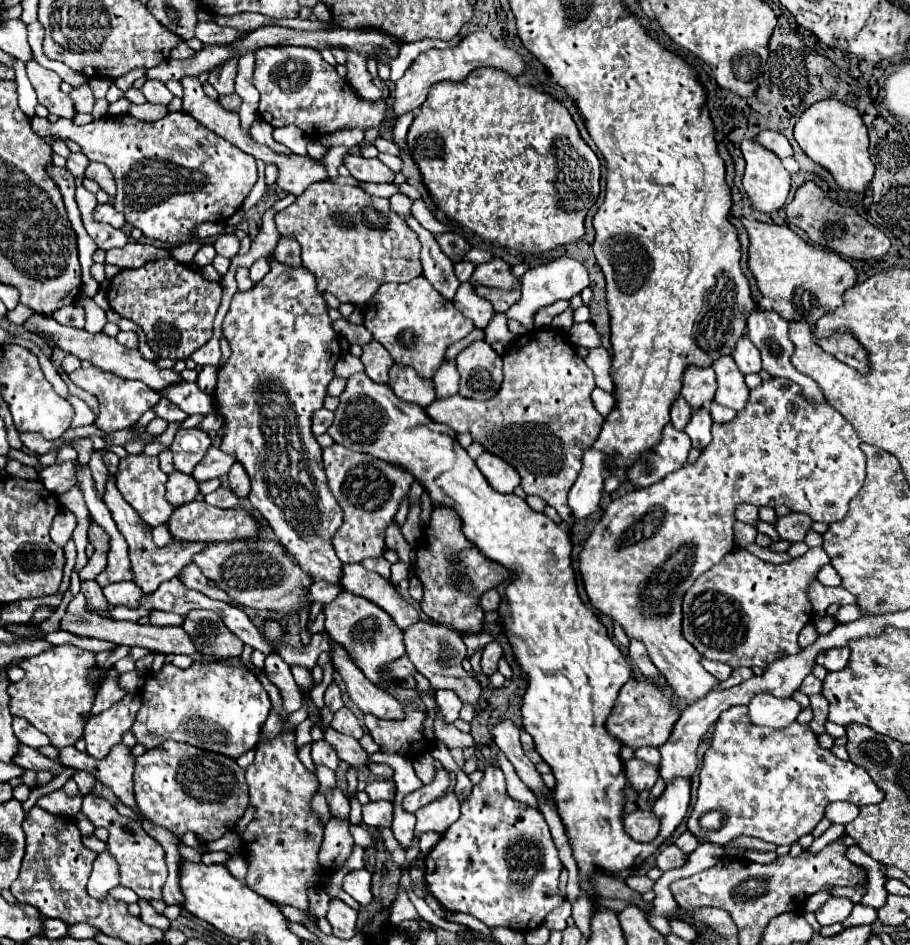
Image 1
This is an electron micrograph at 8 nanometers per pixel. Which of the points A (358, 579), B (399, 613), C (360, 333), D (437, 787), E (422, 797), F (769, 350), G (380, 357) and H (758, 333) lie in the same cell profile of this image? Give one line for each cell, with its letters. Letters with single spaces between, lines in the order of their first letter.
A B
C
D E
F H
G

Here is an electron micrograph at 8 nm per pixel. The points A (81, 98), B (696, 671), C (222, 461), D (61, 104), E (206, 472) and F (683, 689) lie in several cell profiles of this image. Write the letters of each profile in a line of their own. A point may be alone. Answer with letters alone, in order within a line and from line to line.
A
B F
C E
D

